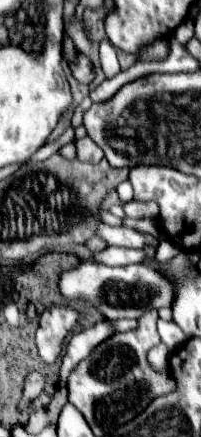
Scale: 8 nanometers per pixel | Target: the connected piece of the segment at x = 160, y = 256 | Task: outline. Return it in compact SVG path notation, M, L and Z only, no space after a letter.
M161 237L161 243L159 243L159 247L157 247L157 255L155 255L155 259L157 261L165 261L165 259L171 259L177 251L183 251L177 243L173 243L171 239L165 239L165 237Z

